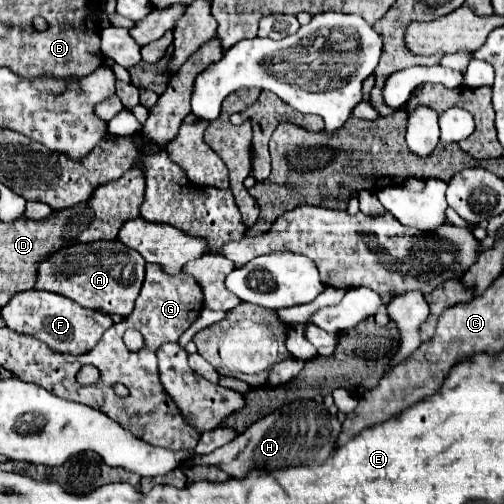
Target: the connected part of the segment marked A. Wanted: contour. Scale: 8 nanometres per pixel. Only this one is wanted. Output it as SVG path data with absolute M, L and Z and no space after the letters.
M118 240L72 244L38 262L34 288L62 294L92 310L128 316L134 310L134 302L144 282L144 268L146 260L136 250L130 250Z

